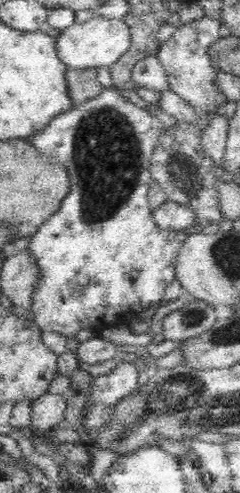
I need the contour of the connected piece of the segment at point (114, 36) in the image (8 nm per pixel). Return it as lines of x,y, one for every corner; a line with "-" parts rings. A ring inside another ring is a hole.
92,17
82,24
70,25
56,38
58,56
70,69
95,69
116,64
132,44
132,31
124,19

